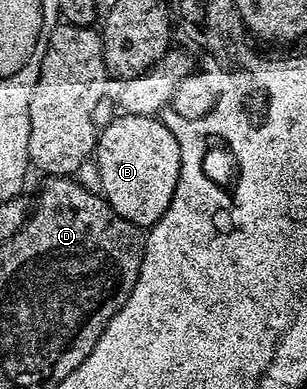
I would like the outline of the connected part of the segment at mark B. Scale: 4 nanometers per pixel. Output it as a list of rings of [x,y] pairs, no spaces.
[[[121,113],[121,118],[116,118],[108,127],[99,131],[96,139],[96,149],[94,151],[94,163],[96,162],[96,174],[100,177],[100,186],[98,185],[99,193],[106,201],[114,208],[114,212],[118,212],[118,216],[122,216],[126,220],[130,220],[130,224],[141,228],[150,228],[161,218],[166,212],[166,208],[170,208],[170,200],[174,196],[174,188],[178,184],[178,176],[180,175],[180,145],[174,136],[171,125],[166,121],[159,122],[161,119],[150,115],[134,115]]]

